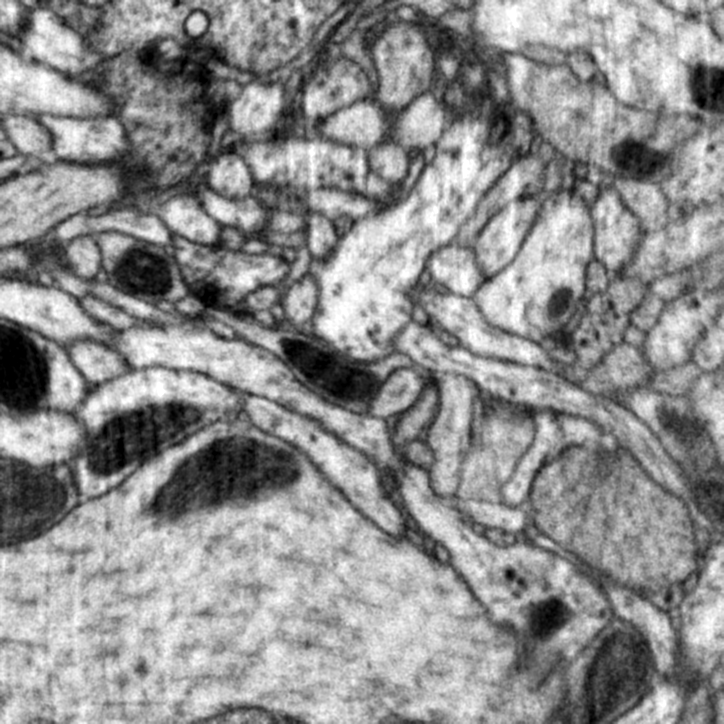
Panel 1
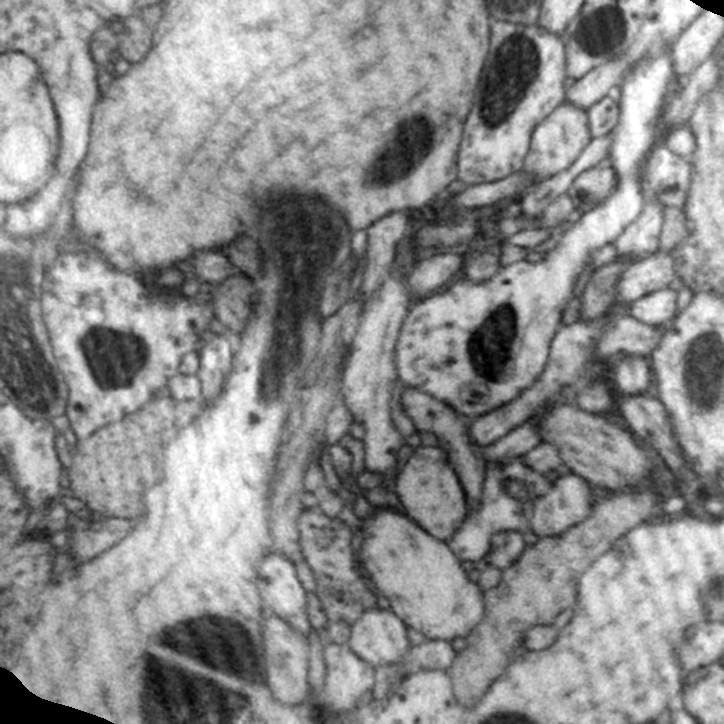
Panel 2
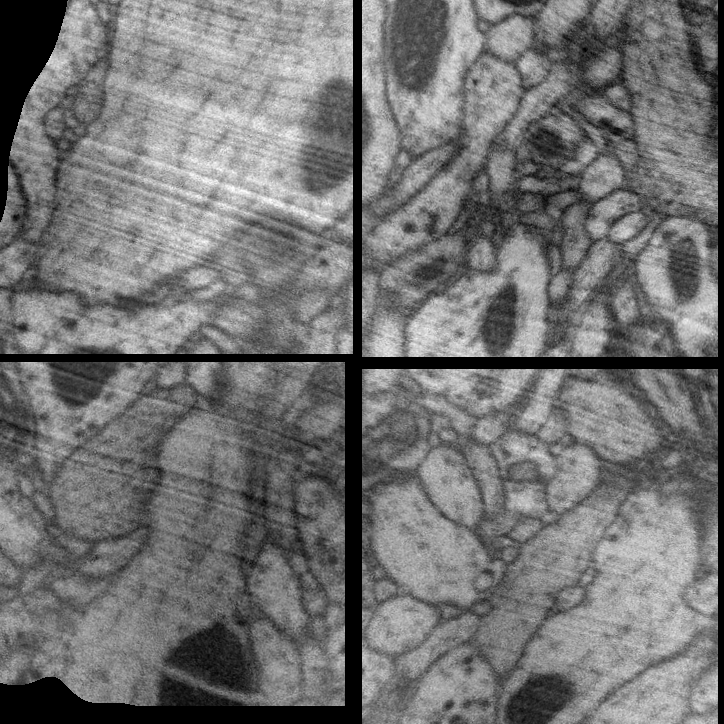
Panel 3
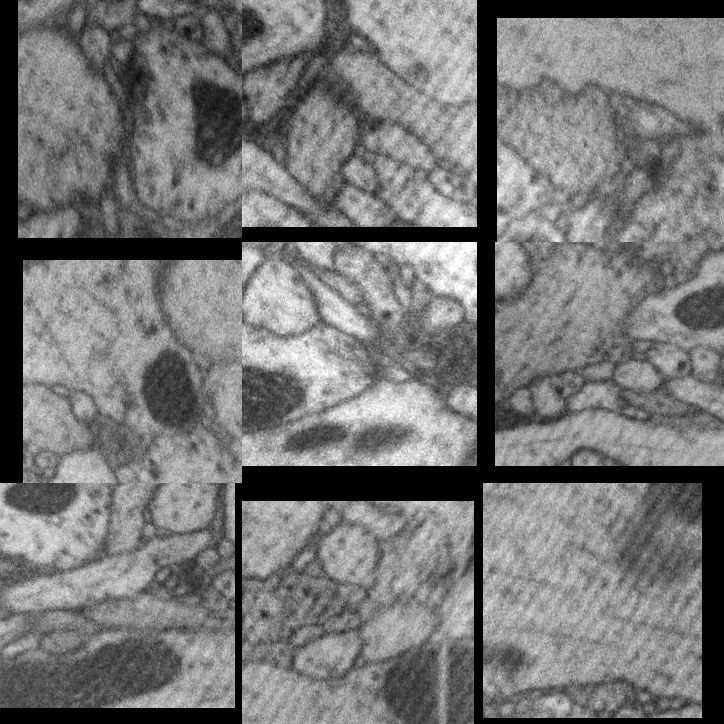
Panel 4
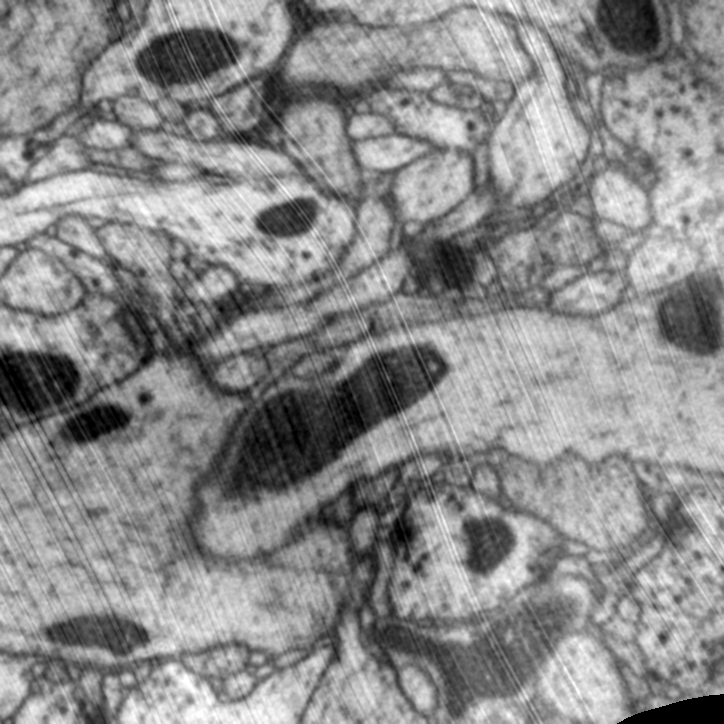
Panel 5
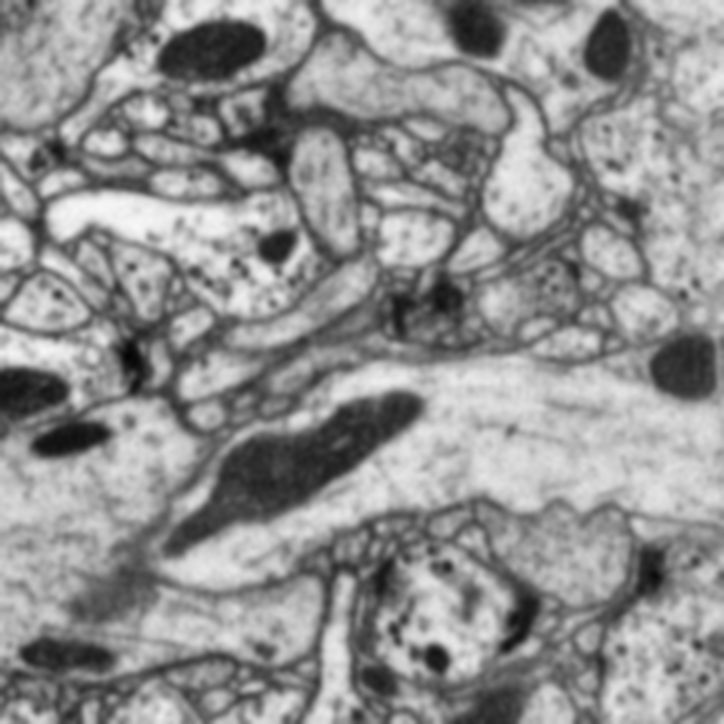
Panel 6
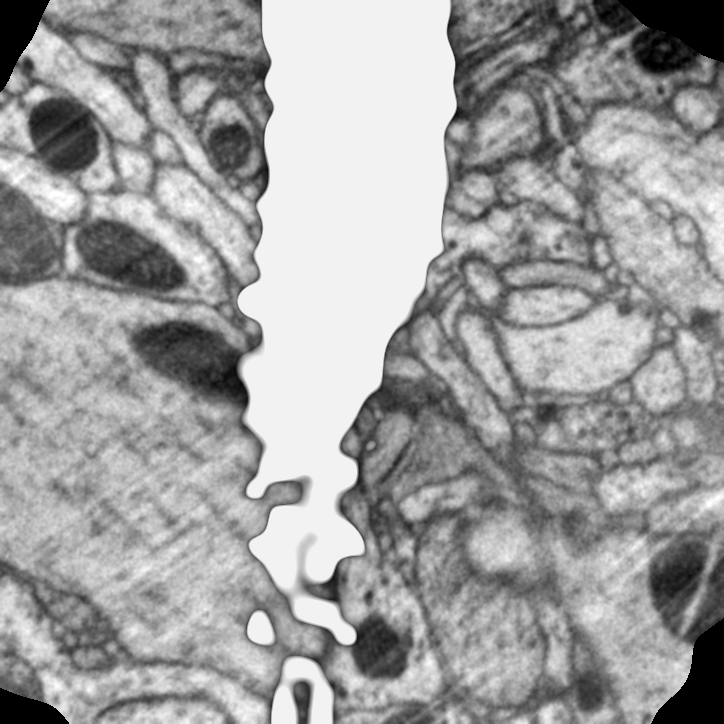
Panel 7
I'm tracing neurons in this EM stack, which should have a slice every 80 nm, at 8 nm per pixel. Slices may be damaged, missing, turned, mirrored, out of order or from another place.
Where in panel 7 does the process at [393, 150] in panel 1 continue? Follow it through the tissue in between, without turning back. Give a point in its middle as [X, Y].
[479, 185]

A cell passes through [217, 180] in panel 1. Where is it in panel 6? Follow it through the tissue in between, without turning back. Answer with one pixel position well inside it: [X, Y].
[145, 113]

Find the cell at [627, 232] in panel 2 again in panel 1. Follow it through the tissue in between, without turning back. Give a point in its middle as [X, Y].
[182, 215]

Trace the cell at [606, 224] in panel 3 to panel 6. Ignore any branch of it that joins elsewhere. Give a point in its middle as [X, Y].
[102, 143]

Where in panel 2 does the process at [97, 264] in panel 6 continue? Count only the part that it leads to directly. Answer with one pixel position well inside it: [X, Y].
[593, 187]

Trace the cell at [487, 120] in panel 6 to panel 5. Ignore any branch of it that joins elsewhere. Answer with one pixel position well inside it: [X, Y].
[470, 39]

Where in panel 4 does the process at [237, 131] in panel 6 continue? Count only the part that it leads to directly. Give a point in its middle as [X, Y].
[264, 91]

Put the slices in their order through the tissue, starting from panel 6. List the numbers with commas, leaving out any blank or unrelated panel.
6, 5, 4, 2, 3, 7, 1

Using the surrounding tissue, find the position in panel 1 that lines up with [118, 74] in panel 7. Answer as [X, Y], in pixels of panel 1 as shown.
[13, 272]

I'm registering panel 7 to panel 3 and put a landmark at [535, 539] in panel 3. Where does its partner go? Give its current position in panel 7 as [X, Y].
[610, 250]

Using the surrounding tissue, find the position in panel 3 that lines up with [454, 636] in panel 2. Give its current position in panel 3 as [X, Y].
[483, 605]

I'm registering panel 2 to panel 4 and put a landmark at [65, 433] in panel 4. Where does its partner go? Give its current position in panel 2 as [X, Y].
[511, 606]

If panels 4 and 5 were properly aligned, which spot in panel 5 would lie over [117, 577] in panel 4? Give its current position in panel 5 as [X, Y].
[374, 286]

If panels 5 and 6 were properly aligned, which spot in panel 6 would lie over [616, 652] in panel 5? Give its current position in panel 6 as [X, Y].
[582, 711]

